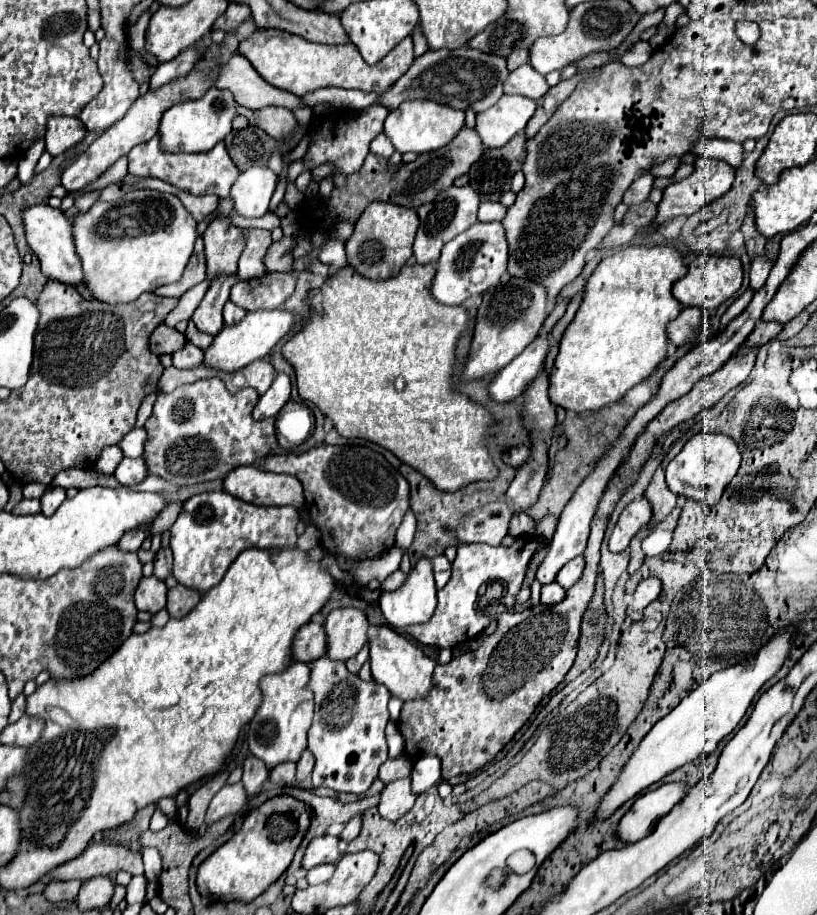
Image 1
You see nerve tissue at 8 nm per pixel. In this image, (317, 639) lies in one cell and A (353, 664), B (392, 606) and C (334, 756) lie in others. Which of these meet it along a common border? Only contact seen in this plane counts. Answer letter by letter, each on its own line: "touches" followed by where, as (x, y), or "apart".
A: apart
B: apart
C: touches (318, 658)

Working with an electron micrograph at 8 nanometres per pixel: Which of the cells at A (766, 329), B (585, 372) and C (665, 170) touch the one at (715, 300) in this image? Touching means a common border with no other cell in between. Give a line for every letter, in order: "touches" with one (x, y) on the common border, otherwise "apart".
A: apart
B: touches (673, 284)
C: apart

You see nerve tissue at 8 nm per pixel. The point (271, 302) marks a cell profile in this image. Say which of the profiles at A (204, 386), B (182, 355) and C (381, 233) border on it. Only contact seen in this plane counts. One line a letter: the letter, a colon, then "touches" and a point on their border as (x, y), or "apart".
A: apart
B: apart
C: apart

